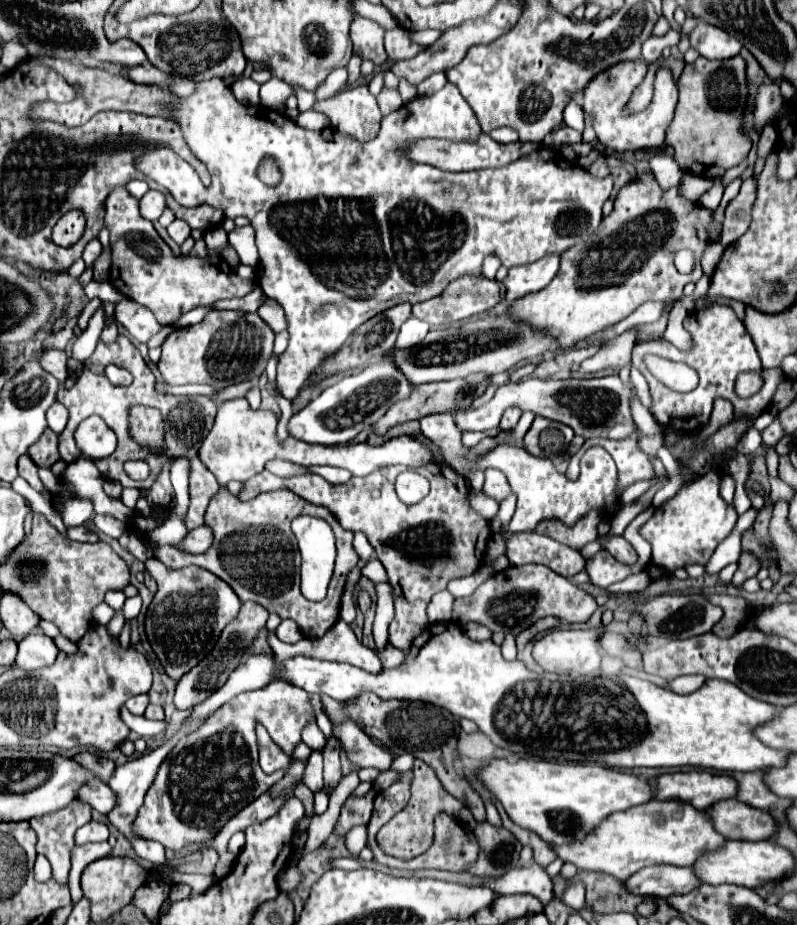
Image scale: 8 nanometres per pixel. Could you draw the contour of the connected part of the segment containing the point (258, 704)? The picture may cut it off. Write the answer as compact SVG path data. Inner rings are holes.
M274 681L268 687L236 695L222 705L190 741L182 737L166 755L136 817L136 833L146 835L146 839L156 839L168 849L208 841L214 835L212 831L220 831L230 815L236 815L236 811L284 777L284 771L266 775L260 769L254 735L256 723L262 723L274 743L292 755L294 745L300 741L302 727L312 717L314 711L306 691L290 683Z

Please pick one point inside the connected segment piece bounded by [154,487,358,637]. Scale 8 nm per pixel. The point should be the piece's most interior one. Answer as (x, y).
(253, 550)

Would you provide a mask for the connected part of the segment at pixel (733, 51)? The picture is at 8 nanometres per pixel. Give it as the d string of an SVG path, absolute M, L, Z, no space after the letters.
M702 21L688 33L688 39L690 47L706 59L730 59L736 57L742 49L742 43L728 35L724 29Z

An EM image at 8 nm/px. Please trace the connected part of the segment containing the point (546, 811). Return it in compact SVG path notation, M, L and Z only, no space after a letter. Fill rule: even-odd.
M492 759L476 773L478 781L496 797L506 809L508 817L534 831L548 843L570 843L570 839L584 839L602 817L624 811L628 807L652 799L652 791L644 779L602 767L598 763L556 763L544 759Z

